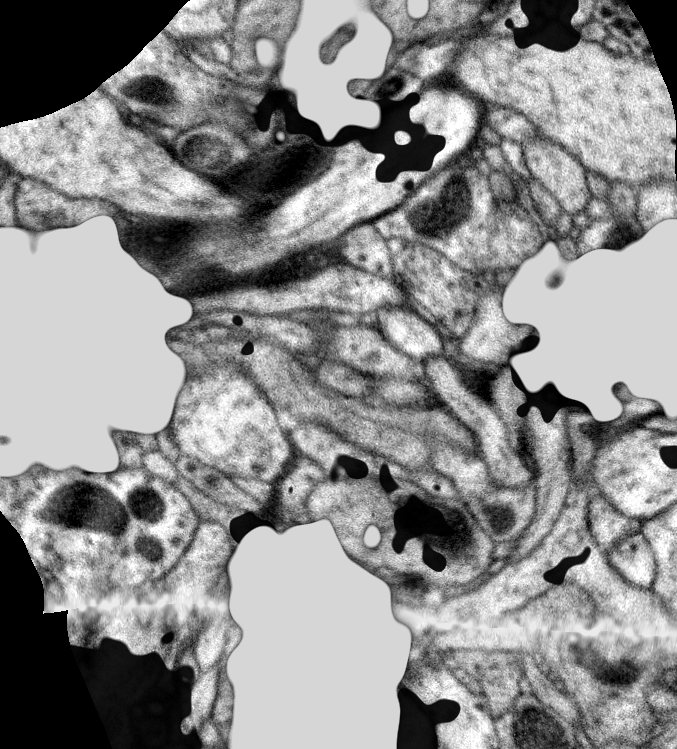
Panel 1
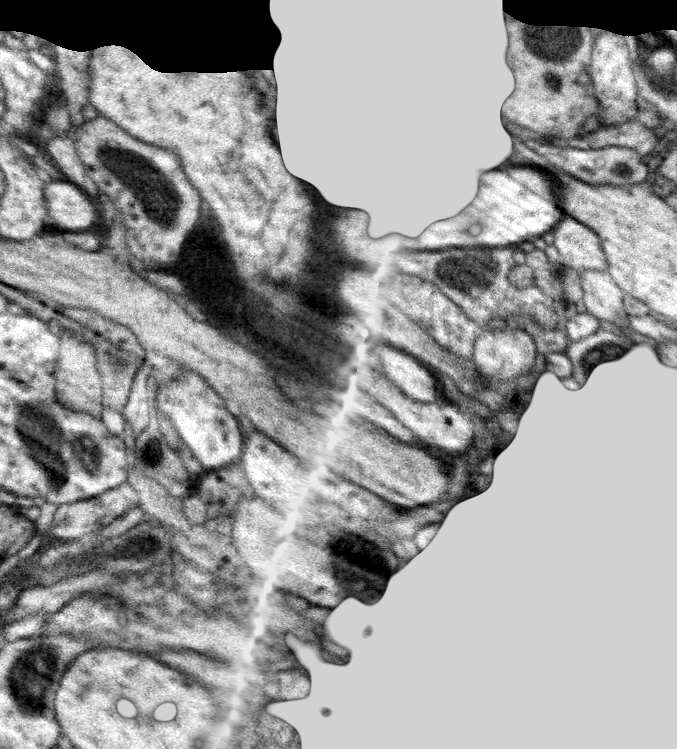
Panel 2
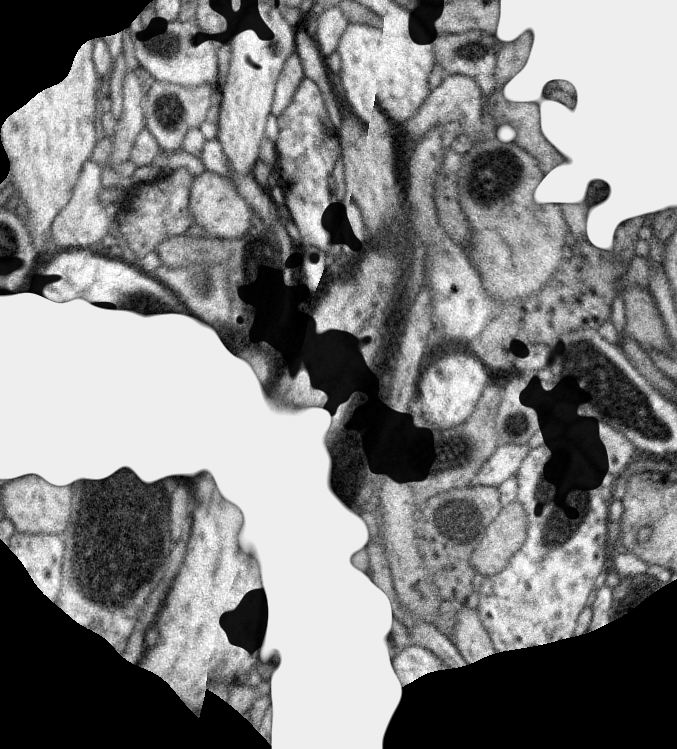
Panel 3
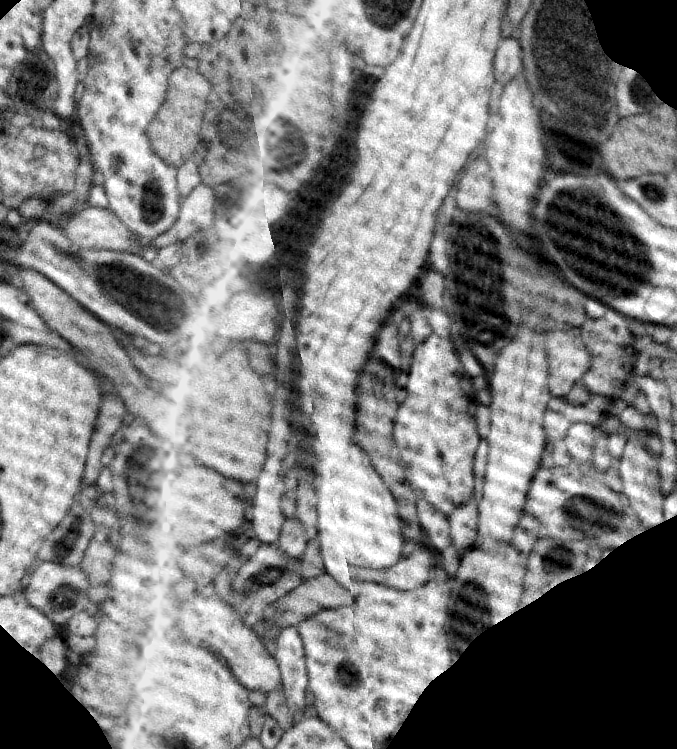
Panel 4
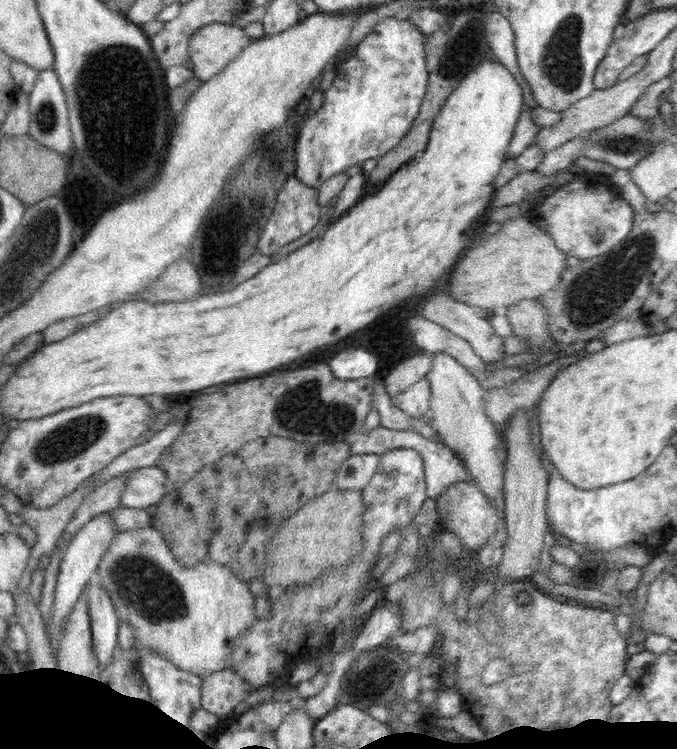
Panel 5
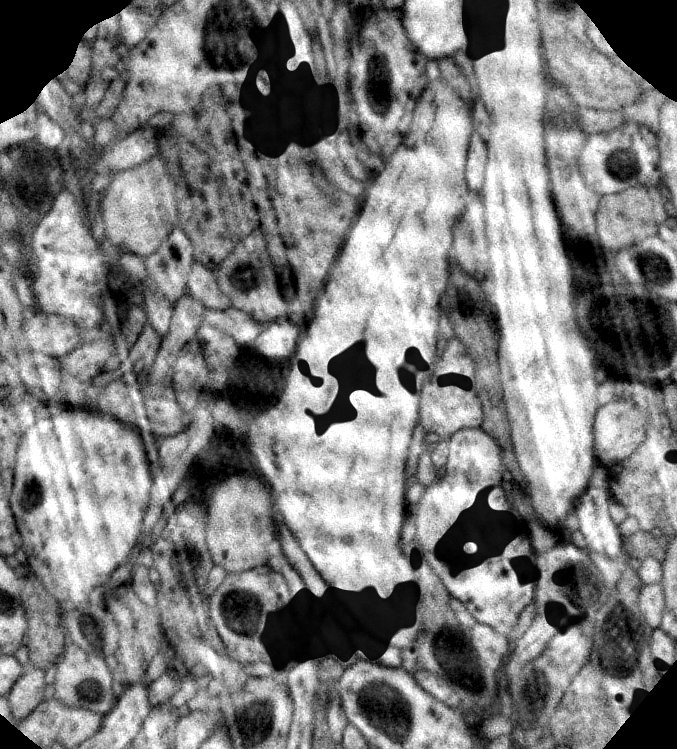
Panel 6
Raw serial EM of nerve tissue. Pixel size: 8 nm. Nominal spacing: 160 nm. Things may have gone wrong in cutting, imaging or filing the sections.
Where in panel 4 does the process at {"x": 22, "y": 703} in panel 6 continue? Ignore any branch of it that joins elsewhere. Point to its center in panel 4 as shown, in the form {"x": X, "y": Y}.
{"x": 36, "y": 408}

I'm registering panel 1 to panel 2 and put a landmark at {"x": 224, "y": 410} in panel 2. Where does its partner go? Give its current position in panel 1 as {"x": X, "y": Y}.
{"x": 276, "y": 425}

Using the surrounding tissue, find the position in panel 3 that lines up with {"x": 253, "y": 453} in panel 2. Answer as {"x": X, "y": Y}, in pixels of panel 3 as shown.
{"x": 440, "y": 343}

